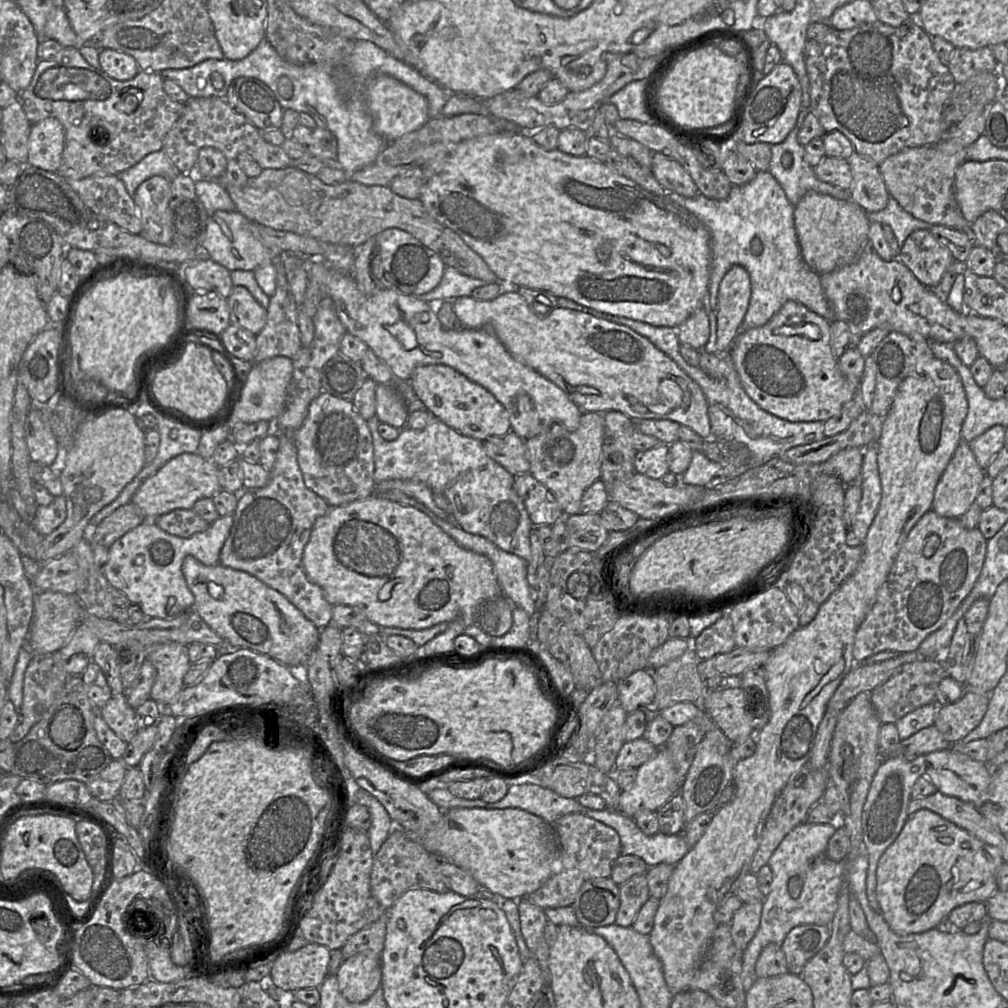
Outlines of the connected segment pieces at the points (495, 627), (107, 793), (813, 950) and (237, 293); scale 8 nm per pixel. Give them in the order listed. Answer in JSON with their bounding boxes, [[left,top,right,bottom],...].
[[475,595,513,636],[85,760,126,802],[781,924,830,976],[227,286,267,335]]

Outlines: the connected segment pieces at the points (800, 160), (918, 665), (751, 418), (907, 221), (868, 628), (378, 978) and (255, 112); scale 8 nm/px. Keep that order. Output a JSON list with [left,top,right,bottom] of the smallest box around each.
[[768,107,851,206],[871,659,946,724],[557,297,825,466],[868,195,932,248],[853,509,987,662],[336,951,382,1003],[226,77,283,130]]

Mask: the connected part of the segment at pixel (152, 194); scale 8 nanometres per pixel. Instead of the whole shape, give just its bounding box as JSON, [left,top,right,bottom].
[133,176,173,245]

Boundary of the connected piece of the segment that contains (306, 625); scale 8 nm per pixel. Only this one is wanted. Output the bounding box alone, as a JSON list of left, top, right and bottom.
[182,556,320,668]

